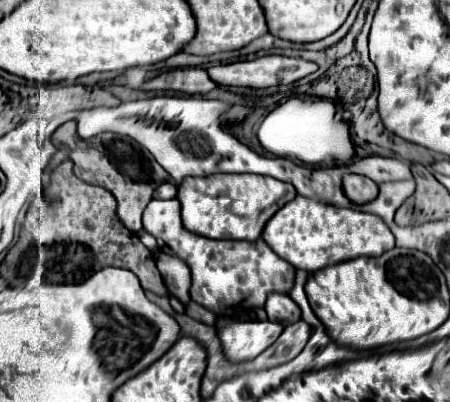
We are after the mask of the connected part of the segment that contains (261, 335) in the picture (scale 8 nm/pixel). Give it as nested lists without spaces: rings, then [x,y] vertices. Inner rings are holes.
[[[217,320],[217,336],[225,338],[225,342],[221,342],[221,348],[225,356],[229,356],[229,360],[233,362],[259,356],[279,338],[281,332],[283,326],[269,320]]]

